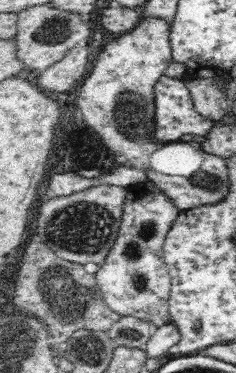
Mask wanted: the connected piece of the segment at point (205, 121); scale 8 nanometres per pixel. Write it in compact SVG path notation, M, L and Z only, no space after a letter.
M164 74L155 85L159 140L175 141L194 134L207 136L216 127L211 119L202 117L195 109L186 76Z

